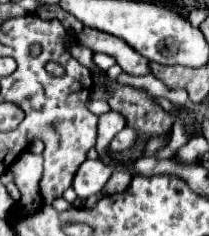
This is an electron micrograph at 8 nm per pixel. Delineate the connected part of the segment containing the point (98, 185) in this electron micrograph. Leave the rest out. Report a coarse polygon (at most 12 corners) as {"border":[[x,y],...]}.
{"border":[[86,161],[74,175],[78,199],[100,193],[112,169]]}

